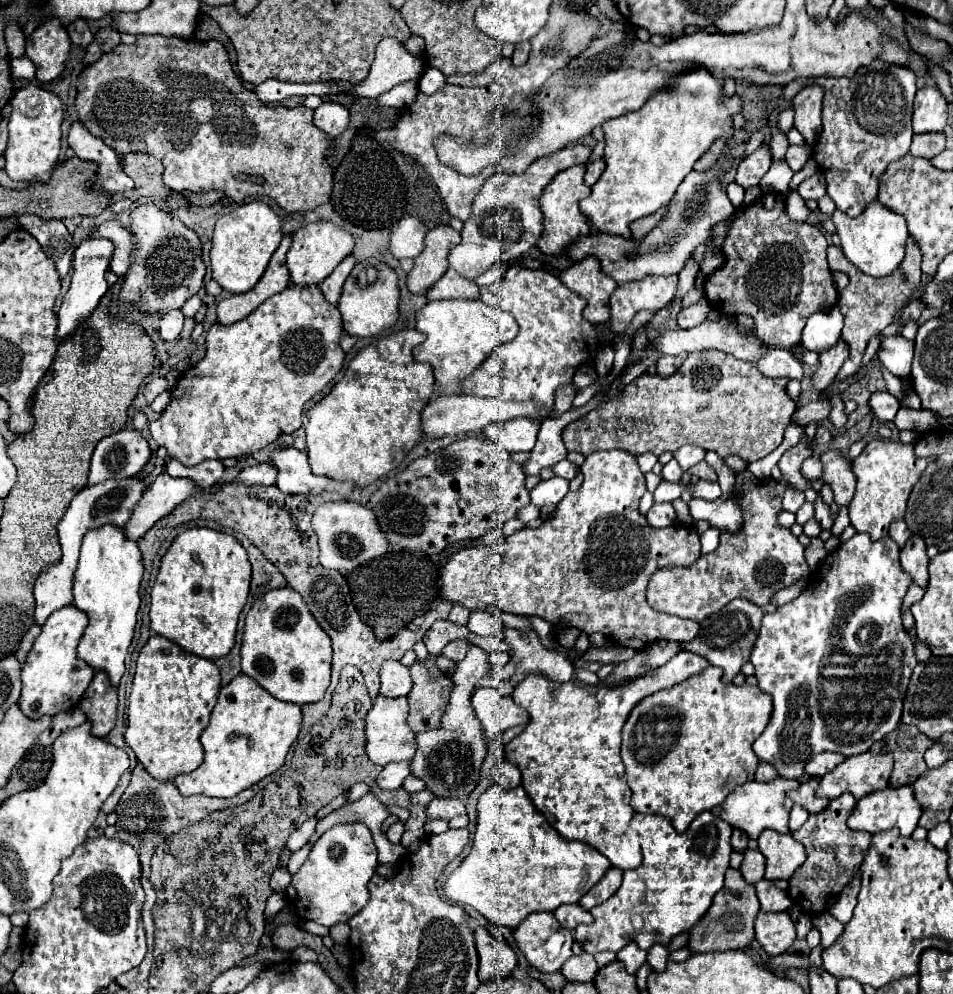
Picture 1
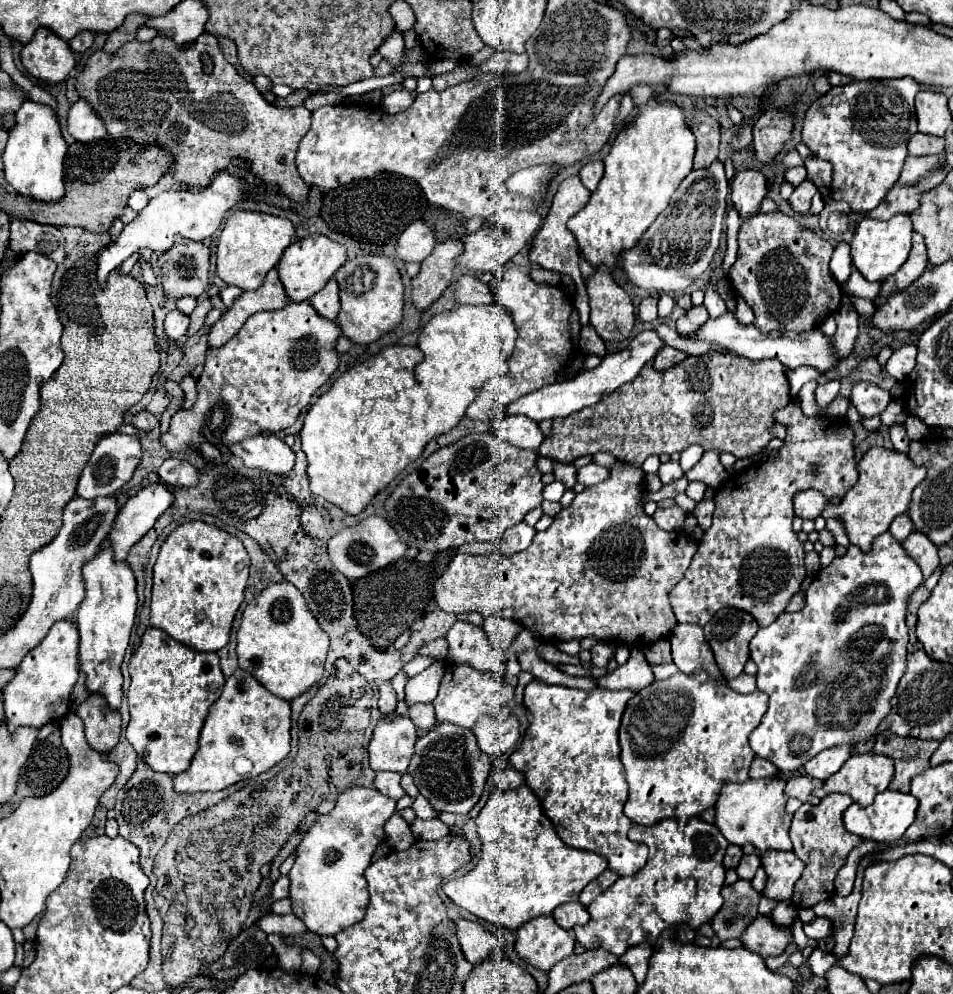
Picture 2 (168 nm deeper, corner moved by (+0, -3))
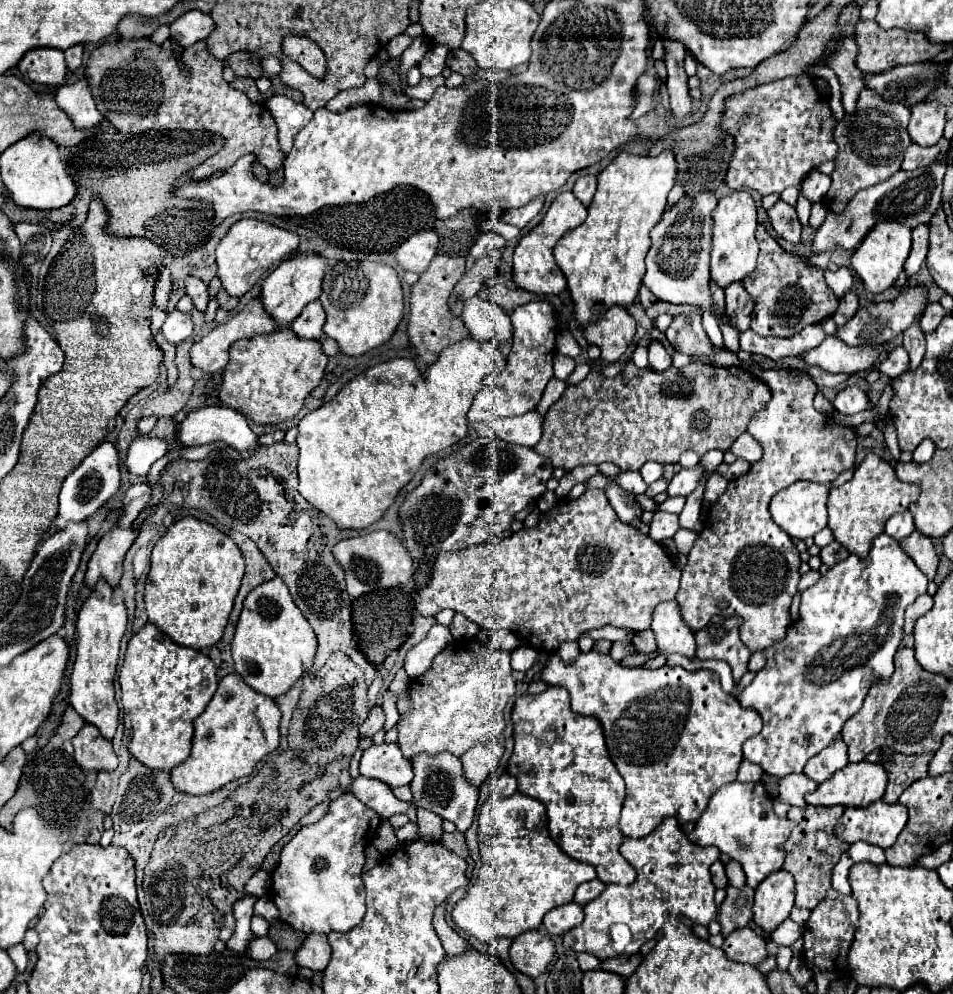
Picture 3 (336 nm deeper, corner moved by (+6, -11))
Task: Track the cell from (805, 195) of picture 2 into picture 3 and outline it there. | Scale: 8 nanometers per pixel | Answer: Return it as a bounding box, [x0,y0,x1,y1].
[768,200,802,244]

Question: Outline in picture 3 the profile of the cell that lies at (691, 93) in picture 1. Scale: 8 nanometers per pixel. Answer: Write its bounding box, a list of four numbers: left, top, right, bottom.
[554,150,678,326]

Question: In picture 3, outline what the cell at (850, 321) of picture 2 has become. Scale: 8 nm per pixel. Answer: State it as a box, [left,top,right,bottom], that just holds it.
[832,292,858,328]

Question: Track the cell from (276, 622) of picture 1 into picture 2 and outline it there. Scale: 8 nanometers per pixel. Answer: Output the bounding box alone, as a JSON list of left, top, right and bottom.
[238,580,328,700]

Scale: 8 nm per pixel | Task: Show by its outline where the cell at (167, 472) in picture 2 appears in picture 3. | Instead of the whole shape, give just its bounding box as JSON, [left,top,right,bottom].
[118,482,152,524]

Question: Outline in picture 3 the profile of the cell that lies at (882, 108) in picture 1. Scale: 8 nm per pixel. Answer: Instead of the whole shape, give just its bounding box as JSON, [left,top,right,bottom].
[824,88,912,212]

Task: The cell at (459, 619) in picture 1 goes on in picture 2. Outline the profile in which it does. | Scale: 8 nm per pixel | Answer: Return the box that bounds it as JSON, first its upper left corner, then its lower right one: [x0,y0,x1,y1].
[448,622,506,676]

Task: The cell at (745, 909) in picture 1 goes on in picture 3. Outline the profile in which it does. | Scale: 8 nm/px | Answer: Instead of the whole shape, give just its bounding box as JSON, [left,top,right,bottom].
[718,886,754,936]

